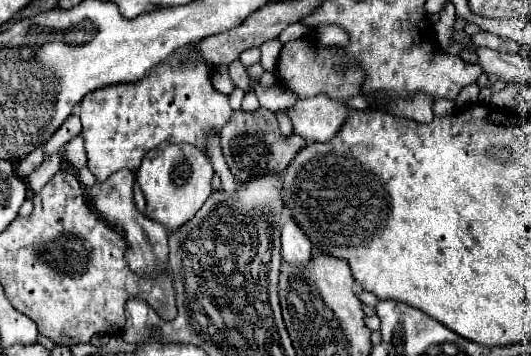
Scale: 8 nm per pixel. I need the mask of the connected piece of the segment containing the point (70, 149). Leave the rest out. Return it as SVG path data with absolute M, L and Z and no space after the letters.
M75 137L75 141L69 141L65 145L65 159L75 167L81 169L85 165L85 153L83 153L83 137Z

